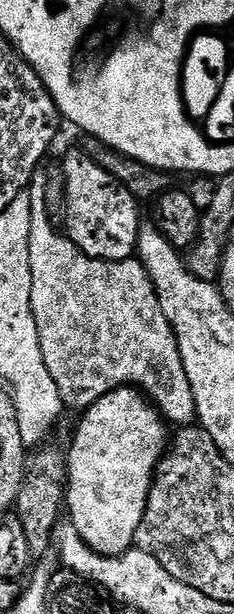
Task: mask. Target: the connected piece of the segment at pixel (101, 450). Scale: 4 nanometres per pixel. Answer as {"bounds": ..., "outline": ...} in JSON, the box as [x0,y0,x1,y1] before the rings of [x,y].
{"bounds":[65,387,168,555],"outline":[[[120,387],[117,391],[108,393],[100,401],[96,401],[92,406],[85,408],[82,420],[78,423],[78,432],[74,435],[74,440],[70,443],[70,451],[68,450],[68,466],[66,468],[66,501],[65,510],[68,512],[69,522],[74,524],[74,528],[80,533],[80,537],[84,537],[84,541],[96,553],[101,555],[123,555],[125,551],[131,550],[135,546],[138,538],[138,526],[144,517],[144,509],[148,501],[148,493],[150,492],[150,483],[154,480],[154,471],[158,468],[159,461],[168,447],[168,435],[166,439],[167,424],[161,415],[158,414],[153,403],[142,394],[141,391],[130,387]]]}

